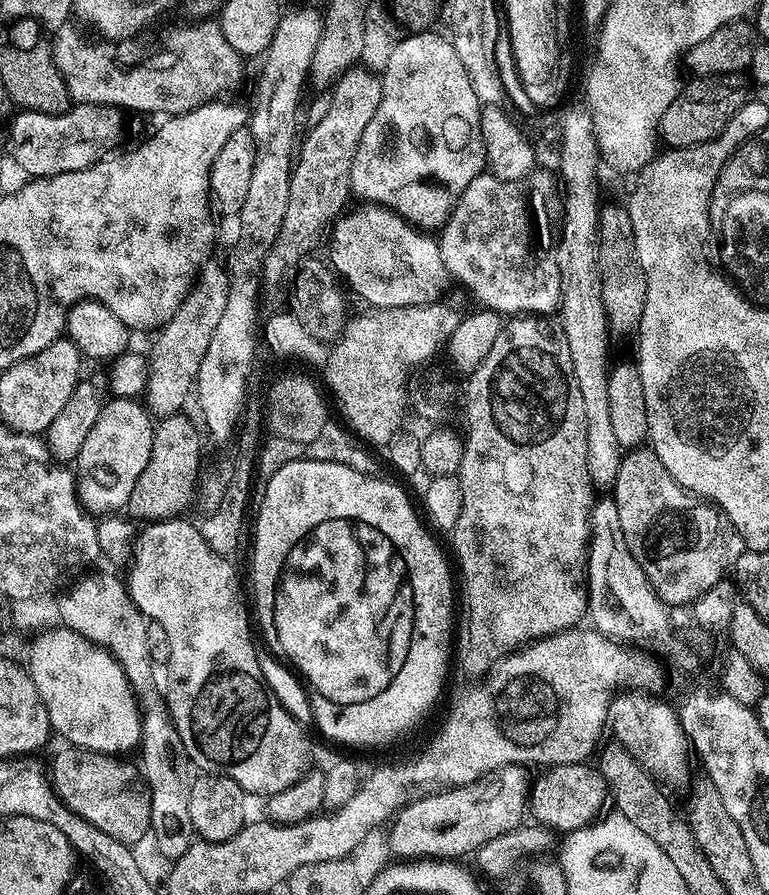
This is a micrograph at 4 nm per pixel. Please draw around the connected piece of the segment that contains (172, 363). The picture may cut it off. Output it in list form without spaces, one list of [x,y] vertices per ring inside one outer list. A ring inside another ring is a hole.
[[[214,260],[205,261],[186,298],[178,310],[159,329],[150,354],[148,353],[148,380],[145,384],[144,404],[149,413],[163,418],[179,413],[195,385],[202,357],[210,346],[210,337],[226,310],[229,280],[225,267]]]

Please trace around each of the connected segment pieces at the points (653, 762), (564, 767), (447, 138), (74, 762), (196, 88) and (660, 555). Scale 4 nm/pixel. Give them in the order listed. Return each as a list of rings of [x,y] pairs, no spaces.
[[[640,690],[621,691],[613,695],[608,707],[608,724],[610,732],[616,735],[613,737],[642,765],[649,776],[664,781],[680,780],[687,774],[688,756],[690,757],[688,736],[671,703],[663,704],[662,701],[655,700],[652,694]]]
[[[591,763],[554,764],[543,769],[540,777],[533,779],[528,794],[527,811],[537,825],[551,828],[560,834],[573,832],[590,823],[596,811],[610,800],[608,783],[600,773],[599,767]]]
[[[432,30],[414,32],[403,37],[392,48],[392,53],[388,56],[388,61],[384,64],[382,79],[380,82],[380,101],[377,109],[374,110],[373,117],[366,125],[366,130],[362,130],[362,136],[356,147],[356,153],[352,159],[352,169],[350,170],[350,192],[357,201],[370,204],[380,204],[383,208],[391,208],[397,212],[402,219],[421,230],[436,230],[445,224],[453,206],[460,201],[460,195],[474,182],[474,178],[485,171],[486,161],[484,159],[484,143],[480,133],[480,99],[474,94],[474,86],[470,86],[470,74],[466,74],[466,66],[462,66],[458,54],[454,50],[451,39],[435,36]]]
[[[64,746],[50,764],[50,779],[56,797],[74,814],[89,820],[98,830],[118,838],[129,846],[149,835],[151,796],[139,767],[126,764],[125,759],[107,752],[91,752],[85,748]]]
[[[212,18],[197,19],[190,24],[180,24],[172,28],[160,44],[152,44],[147,48],[143,39],[110,40],[95,38],[87,40],[75,23],[63,24],[51,33],[52,57],[54,66],[62,74],[66,82],[66,90],[73,104],[101,104],[111,108],[119,108],[132,112],[164,112],[165,117],[177,116],[183,112],[194,110],[211,100],[219,100],[225,94],[232,94],[244,80],[245,57],[240,56],[234,46],[226,42],[219,23]]]
[[[641,446],[621,455],[610,496],[618,506],[618,522],[622,522],[630,554],[665,605],[691,606],[714,582],[725,579],[724,567],[730,564],[729,533],[720,509],[674,482],[651,447]]]

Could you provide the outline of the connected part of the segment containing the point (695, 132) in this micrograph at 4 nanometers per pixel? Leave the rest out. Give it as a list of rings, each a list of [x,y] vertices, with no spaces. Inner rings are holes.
[[[739,72],[689,79],[689,84],[677,91],[674,102],[666,106],[666,114],[662,114],[660,119],[659,139],[663,143],[665,140],[668,148],[689,148],[710,142],[710,138],[717,136],[726,122],[730,122],[730,118],[734,118],[736,111],[744,105],[746,93],[743,79],[745,77]]]

